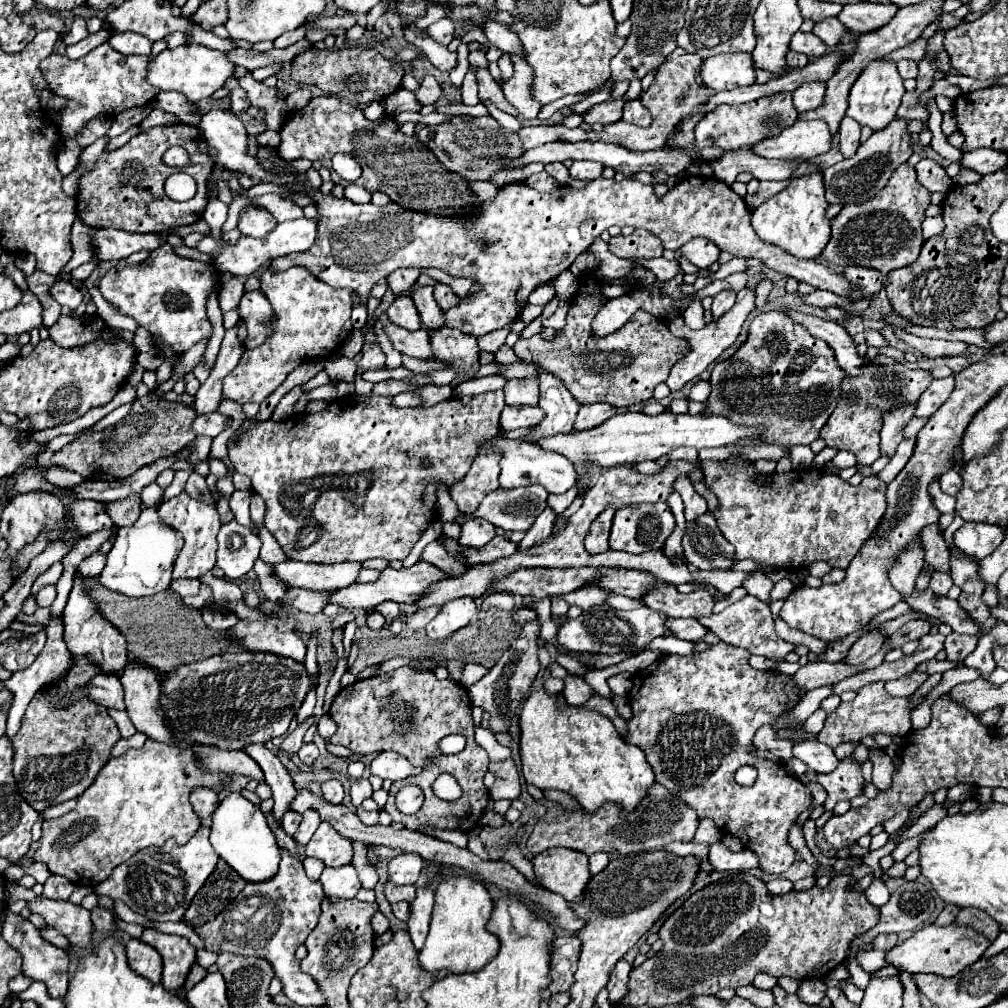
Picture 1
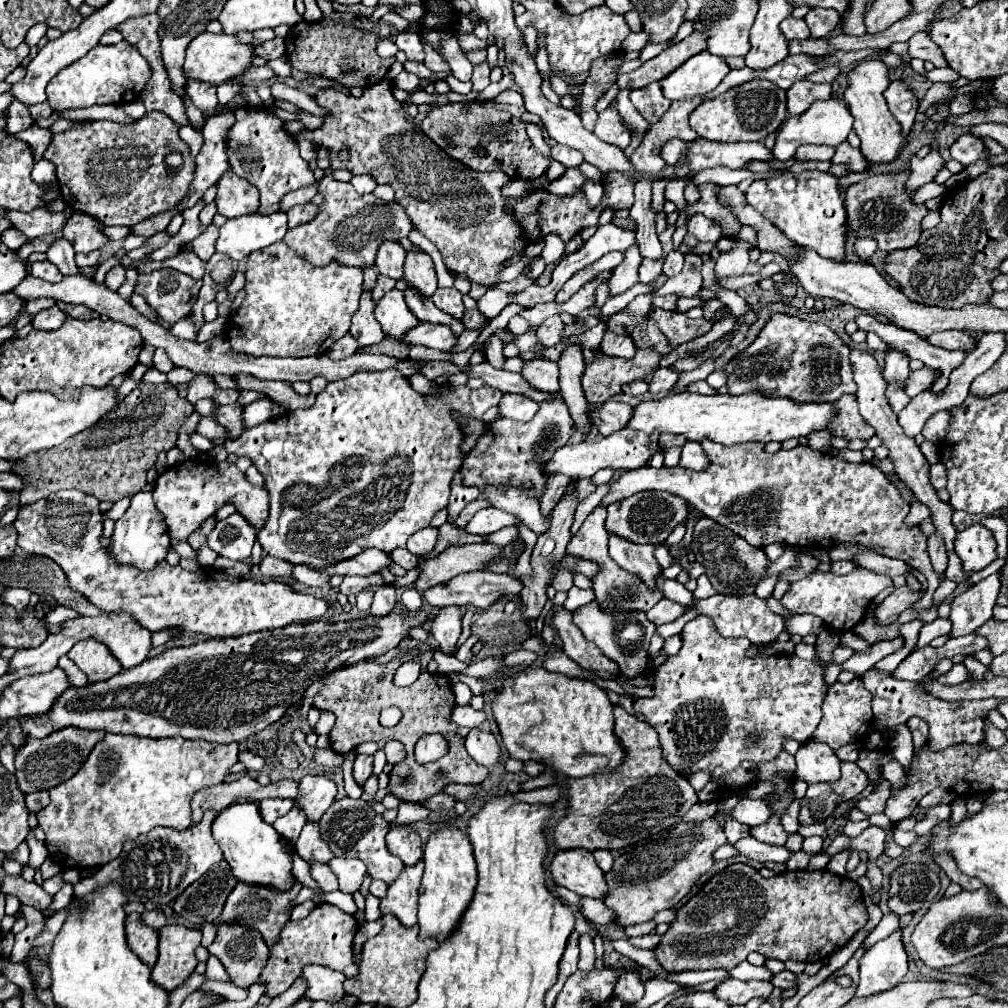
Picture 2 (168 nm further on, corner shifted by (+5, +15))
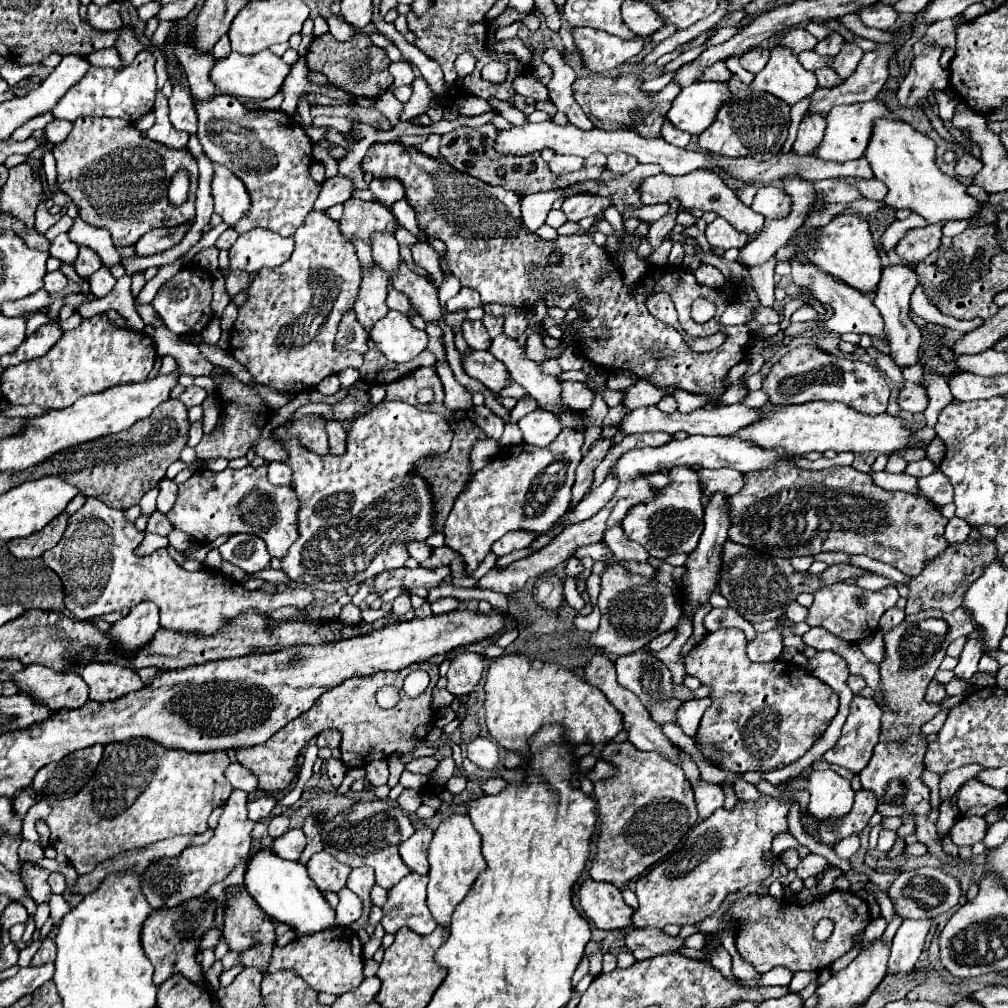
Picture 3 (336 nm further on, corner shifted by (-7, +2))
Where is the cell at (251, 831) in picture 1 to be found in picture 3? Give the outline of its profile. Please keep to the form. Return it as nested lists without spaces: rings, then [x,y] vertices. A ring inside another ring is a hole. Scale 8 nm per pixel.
[[[261,847],[247,859],[245,889],[257,901],[257,905],[273,917],[273,921],[287,923],[297,929],[297,935],[309,935],[323,929],[335,927],[335,911],[329,907],[325,897],[315,883],[309,879],[305,865],[299,861],[287,861],[271,853],[269,847]]]

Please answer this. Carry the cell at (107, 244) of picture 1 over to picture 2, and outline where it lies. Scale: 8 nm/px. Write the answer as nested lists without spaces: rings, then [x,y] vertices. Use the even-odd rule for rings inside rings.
[[[75,212],[63,228],[63,236],[73,244],[75,252],[89,254],[103,248],[109,240],[99,232],[99,222],[83,212]]]

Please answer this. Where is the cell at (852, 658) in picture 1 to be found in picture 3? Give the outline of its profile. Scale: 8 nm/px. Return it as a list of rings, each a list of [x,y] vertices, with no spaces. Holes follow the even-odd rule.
[[[983,539],[981,545],[971,545],[971,543],[961,543],[955,547],[947,547],[939,557],[935,557],[919,577],[911,579],[909,589],[911,595],[907,599],[907,609],[905,615],[919,613],[921,609],[941,609],[941,611],[955,611],[961,607],[965,591],[969,585],[983,573],[985,565],[989,565],[995,557],[995,543],[989,539]]]

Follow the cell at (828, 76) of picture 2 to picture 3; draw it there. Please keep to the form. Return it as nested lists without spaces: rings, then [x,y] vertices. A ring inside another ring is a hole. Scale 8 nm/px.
[[[806,97],[791,107],[790,111],[791,123],[788,129],[787,141],[785,142],[785,144],[781,149],[782,153],[789,152],[792,149],[793,143],[797,137],[799,124],[804,117],[803,115],[805,115],[805,113],[808,110],[810,102],[811,97]]]

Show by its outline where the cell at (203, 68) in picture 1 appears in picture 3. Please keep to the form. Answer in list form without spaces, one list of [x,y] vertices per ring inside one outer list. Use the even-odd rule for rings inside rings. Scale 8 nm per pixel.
[[[269,49],[255,53],[251,57],[243,57],[241,53],[231,51],[227,57],[215,59],[215,65],[211,69],[211,81],[215,83],[217,93],[221,93],[221,95],[233,95],[237,99],[259,101],[259,99],[273,97],[281,89],[281,83],[287,77],[289,69],[291,67],[287,63],[283,63],[281,57],[273,55]]]

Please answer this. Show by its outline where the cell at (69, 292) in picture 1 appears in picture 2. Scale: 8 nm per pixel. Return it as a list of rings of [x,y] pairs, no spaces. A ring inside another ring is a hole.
[[[49,260],[31,264],[31,274],[37,276],[37,278],[41,278],[41,280],[47,280],[47,282],[59,282],[59,280],[63,280],[63,274],[59,272],[59,268],[55,264],[51,264]]]

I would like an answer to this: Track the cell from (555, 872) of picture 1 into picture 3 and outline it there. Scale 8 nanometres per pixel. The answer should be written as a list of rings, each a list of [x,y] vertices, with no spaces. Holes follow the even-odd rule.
[[[585,879],[577,891],[585,915],[605,931],[625,929],[631,925],[633,909],[623,901],[621,891],[611,883]]]

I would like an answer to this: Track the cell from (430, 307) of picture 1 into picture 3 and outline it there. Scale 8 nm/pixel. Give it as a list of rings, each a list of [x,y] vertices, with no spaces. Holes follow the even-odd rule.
[[[417,241],[411,253],[413,253],[413,261],[429,273],[429,281],[439,289],[443,283],[443,271],[439,267],[439,255],[435,253],[435,249],[429,243]]]

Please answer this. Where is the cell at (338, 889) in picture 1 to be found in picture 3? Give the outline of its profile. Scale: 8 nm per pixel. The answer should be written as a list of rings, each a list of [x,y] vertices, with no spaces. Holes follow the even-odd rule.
[[[357,867],[351,871],[351,875],[347,879],[347,887],[363,899],[363,915],[357,919],[359,931],[369,925],[369,913],[373,907],[373,903],[371,903],[373,885],[375,885],[375,875],[371,873],[371,867]]]

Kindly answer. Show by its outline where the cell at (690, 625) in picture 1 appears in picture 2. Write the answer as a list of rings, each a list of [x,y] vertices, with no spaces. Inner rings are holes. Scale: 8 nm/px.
[[[663,598],[659,604],[655,604],[655,608],[651,608],[647,612],[647,620],[651,620],[655,626],[663,626],[667,622],[677,620],[681,614],[683,614],[683,606],[681,604]]]

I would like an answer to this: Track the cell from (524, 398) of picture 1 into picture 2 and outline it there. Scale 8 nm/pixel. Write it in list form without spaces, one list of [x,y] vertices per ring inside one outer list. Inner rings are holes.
[[[531,360],[531,362],[525,362],[525,368],[521,370],[521,374],[527,376],[527,380],[531,380],[531,384],[535,384],[535,388],[539,388],[541,392],[559,392],[557,362]]]

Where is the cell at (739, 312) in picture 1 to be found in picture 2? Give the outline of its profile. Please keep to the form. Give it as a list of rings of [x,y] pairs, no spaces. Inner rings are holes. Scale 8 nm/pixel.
[[[659,368],[659,370],[653,374],[651,382],[649,382],[649,392],[651,392],[651,394],[667,394],[667,392],[675,386],[677,376],[679,376],[679,374],[673,372],[673,370],[669,370],[669,368]]]

